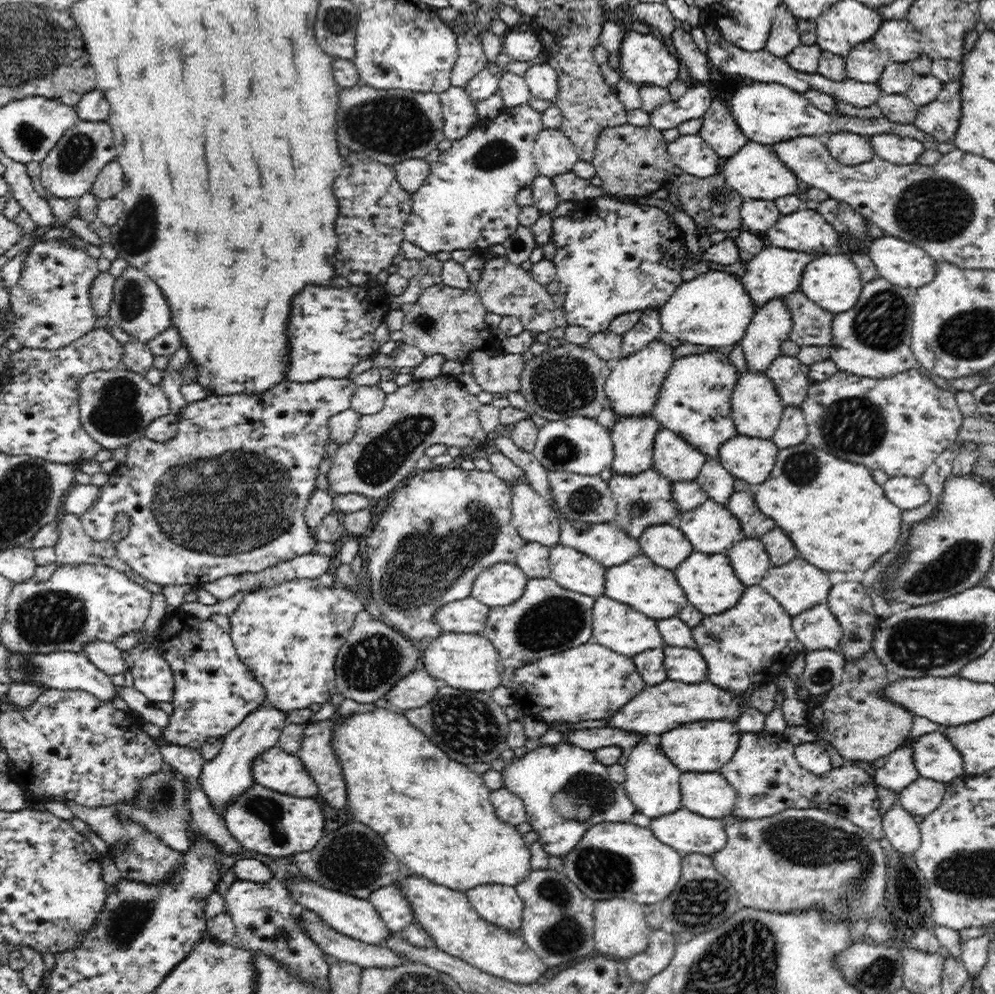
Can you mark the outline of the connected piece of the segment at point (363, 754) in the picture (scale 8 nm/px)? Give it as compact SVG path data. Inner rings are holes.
M390 707L384 709L380 708L378 710L374 710L374 712L366 712L366 714L354 714L352 716L348 717L341 717L338 715L335 715L334 717L339 717L339 721L337 722L337 725L333 728L333 747L335 748L337 757L340 758L340 762L342 764L342 772L344 772L344 780L346 780L346 786L348 786L348 806L350 806L350 810L352 810L352 814L354 814L354 818L358 820L358 822L364 822L366 826L370 826L374 832L378 832L382 838L384 838L384 842L386 842L386 846L388 846L388 850L398 858L399 861L404 864L404 866L408 867L408 870L412 872L412 875L420 876L427 878L428 880L431 880L432 882L435 882L436 884L447 886L448 888L451 888L452 890L456 891L462 891L466 892L467 890L470 890L471 888L474 888L475 886L480 886L483 884L498 884L498 885L504 885L504 886L511 886L515 887L518 883L524 882L527 879L527 876L532 872L531 870L531 850L529 849L529 846L526 845L526 841L523 839L523 834L518 831L516 826L512 826L511 824L508 824L507 822L504 822L503 820L500 820L498 818L498 815L495 813L495 810L493 809L493 804L491 803L491 790L484 785L483 778L479 776L478 774L475 774L471 769L469 765L462 764L461 762L456 762L455 760L452 760L445 752L442 752L441 748L438 748L438 746L434 746L432 742L430 742L430 739L422 733L422 731L418 730L416 727L412 726L408 722L408 719L406 719L403 712L398 712L395 709L392 709Z

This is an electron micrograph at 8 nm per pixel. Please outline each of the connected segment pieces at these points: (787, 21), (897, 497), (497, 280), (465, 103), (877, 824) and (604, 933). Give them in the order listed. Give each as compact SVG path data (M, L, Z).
M781 4L775 12L775 21L765 49L778 58L785 59L800 44L801 36L797 29L797 20L784 4Z
M890 477L884 483L884 492L886 498L890 498L890 502L902 508L902 512L920 508L930 500L930 491L921 478Z
M506 255L492 256L484 262L476 289L486 312L497 314L498 317L516 316L525 326L525 330L534 332L550 332L556 326L567 326L565 312L556 307L553 296L547 291L546 285L534 280L531 271L525 270L521 265L512 264Z
M450 85L439 94L444 117L444 134L450 140L464 138L478 121L471 96L460 86Z
M766 730L741 733L734 756L718 771L736 791L736 802L731 814L736 818L752 820L774 816L788 808L819 808L847 818L877 839L885 838L873 776L848 762L827 774L813 774L802 768L795 757L795 746L784 734L772 734Z
M613 898L595 902L593 910L595 949L600 954L618 956L622 960L640 954L647 947L649 934L652 931L652 927L644 917L643 904L626 898Z

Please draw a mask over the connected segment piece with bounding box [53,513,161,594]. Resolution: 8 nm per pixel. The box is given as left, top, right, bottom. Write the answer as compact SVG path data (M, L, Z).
M66 513L61 516L60 520L56 523L58 527L58 542L54 544L53 549L56 557L57 565L64 564L98 564L104 566L111 566L116 570L126 573L130 579L136 581L139 585L147 588L153 594L160 592L160 586L150 581L146 580L143 576L140 576L138 573L134 572L120 557L118 551L116 550L116 545L122 538L125 538L128 535L129 531L129 520L127 516L123 514L118 514L116 516L116 524L114 524L114 532L110 535L110 538L106 540L94 540L91 536L86 534L86 531L83 529L82 521L79 516L75 514Z

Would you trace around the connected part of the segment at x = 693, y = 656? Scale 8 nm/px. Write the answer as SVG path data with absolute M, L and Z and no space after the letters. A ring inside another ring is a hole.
M663 646L667 678L685 684L707 682L708 666L698 649Z

